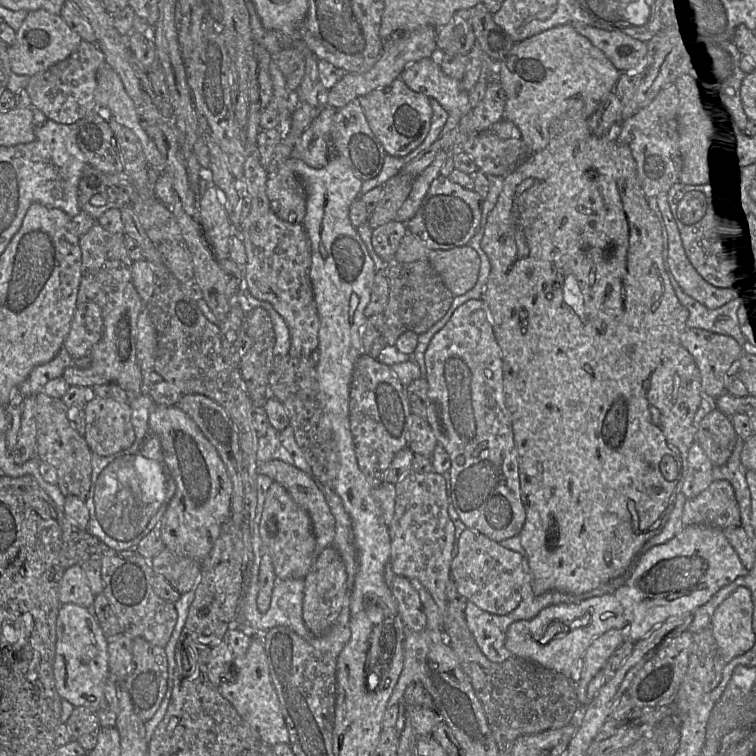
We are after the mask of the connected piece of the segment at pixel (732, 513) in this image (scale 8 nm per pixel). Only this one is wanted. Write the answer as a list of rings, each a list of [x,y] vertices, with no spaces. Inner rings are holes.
[[[714,480],[707,489],[688,499],[683,508],[683,526],[706,525],[720,529],[740,525],[740,511],[731,483]]]

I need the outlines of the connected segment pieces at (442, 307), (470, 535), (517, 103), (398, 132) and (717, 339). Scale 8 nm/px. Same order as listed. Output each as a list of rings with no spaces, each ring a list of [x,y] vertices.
[[[428,260],[389,263],[385,276],[389,296],[384,310],[382,337],[387,345],[395,345],[399,336],[406,331],[414,331],[416,334],[426,332],[442,319],[451,307],[454,295]]]
[[[471,529],[461,533],[456,542],[450,573],[460,594],[478,608],[491,614],[507,615],[521,602],[526,562],[522,555]]]
[[[570,24],[555,26],[517,42],[508,56],[496,63],[496,70],[494,70],[494,79],[500,82],[506,94],[503,120],[510,121],[517,126],[521,134],[520,139],[525,143],[531,152],[535,152],[546,147],[549,142],[549,126],[552,121],[589,120],[589,118],[591,118],[592,115],[599,109],[602,100],[615,90],[620,75],[621,72],[614,67],[605,54],[600,49],[595,47],[586,37],[579,34]]]
[[[400,78],[357,98],[367,123],[381,142],[386,154],[405,156],[425,139],[431,124],[432,109],[429,98],[411,90]]]
[[[686,328],[681,335],[683,346],[693,356],[701,376],[704,395],[717,398],[726,391],[727,377],[736,371],[737,363],[744,354],[742,346],[731,336],[718,334],[702,328]]]

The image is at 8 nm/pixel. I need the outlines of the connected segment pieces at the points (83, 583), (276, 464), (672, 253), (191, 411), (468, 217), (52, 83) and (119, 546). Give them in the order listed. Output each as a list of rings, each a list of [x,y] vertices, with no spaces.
[[[80,564],[69,567],[60,581],[58,591],[60,603],[91,609],[94,597]]]
[[[281,460],[258,462],[257,472],[281,484],[287,490],[293,501],[308,513],[312,522],[313,534],[316,539],[316,553],[320,553],[323,549],[332,545],[335,535],[335,519],[325,500],[324,494],[311,475],[307,474],[301,468]]]
[[[659,193],[656,196],[656,200],[668,236],[668,264],[675,281],[678,283],[678,285],[684,291],[684,293],[686,293],[688,296],[692,297],[694,300],[704,305],[708,309],[717,309],[734,299],[742,299],[747,289],[751,286],[752,282],[754,281],[755,275],[751,274],[751,276],[747,277],[744,283],[742,283],[737,288],[718,288],[705,281],[694,268],[694,266],[691,264],[690,260],[686,255],[679,229],[677,227],[677,224],[675,223],[675,220],[673,218],[673,215],[668,204],[667,193]]]
[[[201,394],[183,395],[176,406],[187,414],[199,427],[206,439],[217,450],[222,459],[233,484],[231,494],[231,515],[241,514],[243,511],[243,481],[242,481],[242,456],[239,445],[239,437],[235,425],[225,409],[214,400]]]
[[[443,175],[437,176],[430,184],[416,214],[405,225],[408,232],[421,239],[430,250],[451,249],[467,245],[468,241],[477,233],[481,222],[482,197],[474,190],[464,188]]]
[[[82,40],[65,60],[30,78],[25,89],[30,96],[31,107],[39,109],[49,120],[60,124],[73,124],[99,111],[96,104],[97,72],[104,64],[105,56],[99,46]]]
[[[147,395],[131,396],[129,401],[131,423],[137,441],[134,441],[129,448],[109,456],[92,453],[91,485],[85,498],[89,510],[86,530],[113,551],[136,549],[141,539],[159,524],[174,493],[174,481],[164,464],[159,439],[149,433],[149,414],[154,405],[155,402]]]

